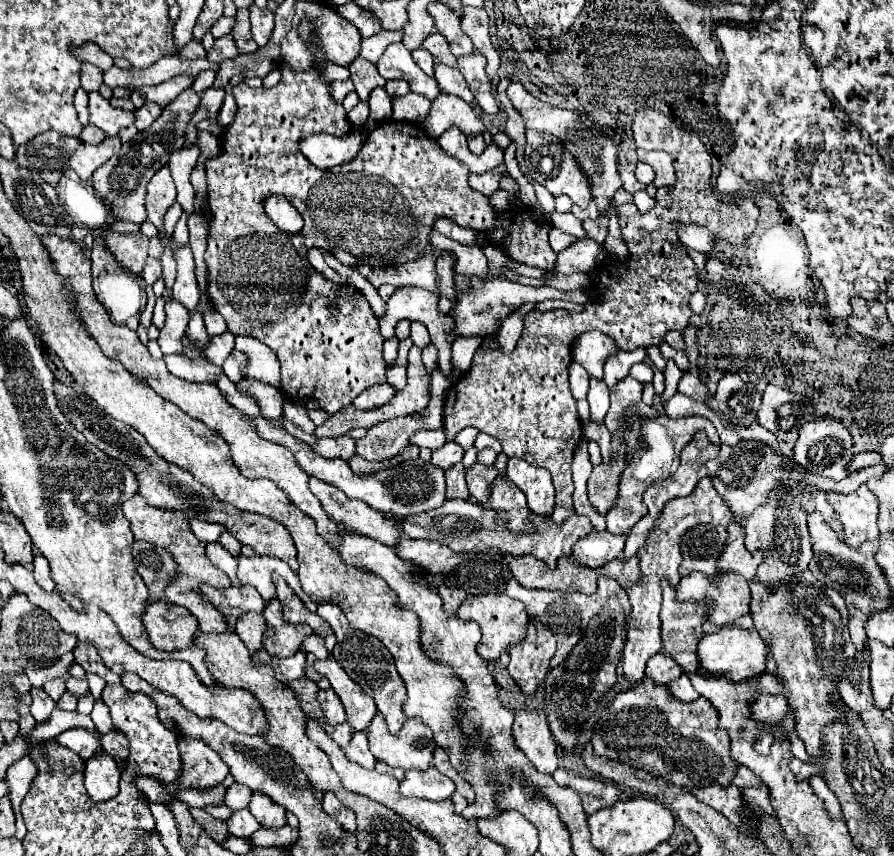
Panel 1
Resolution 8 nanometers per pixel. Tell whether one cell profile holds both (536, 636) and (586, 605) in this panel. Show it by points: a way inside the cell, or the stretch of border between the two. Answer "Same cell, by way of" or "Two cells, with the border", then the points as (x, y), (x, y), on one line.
Two cells, with the border (530, 615), (539, 616), (543, 626), (554, 632), (556, 636), (556, 652), (551, 658), (550, 668)

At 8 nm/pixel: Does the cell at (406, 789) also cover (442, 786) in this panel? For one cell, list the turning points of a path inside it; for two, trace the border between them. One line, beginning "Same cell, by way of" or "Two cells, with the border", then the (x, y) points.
Same cell, by way of (424, 788)

